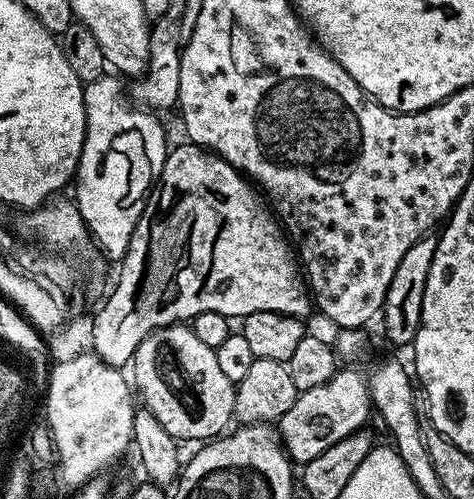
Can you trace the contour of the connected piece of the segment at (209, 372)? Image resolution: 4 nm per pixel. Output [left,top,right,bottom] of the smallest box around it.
[131,323,235,441]

